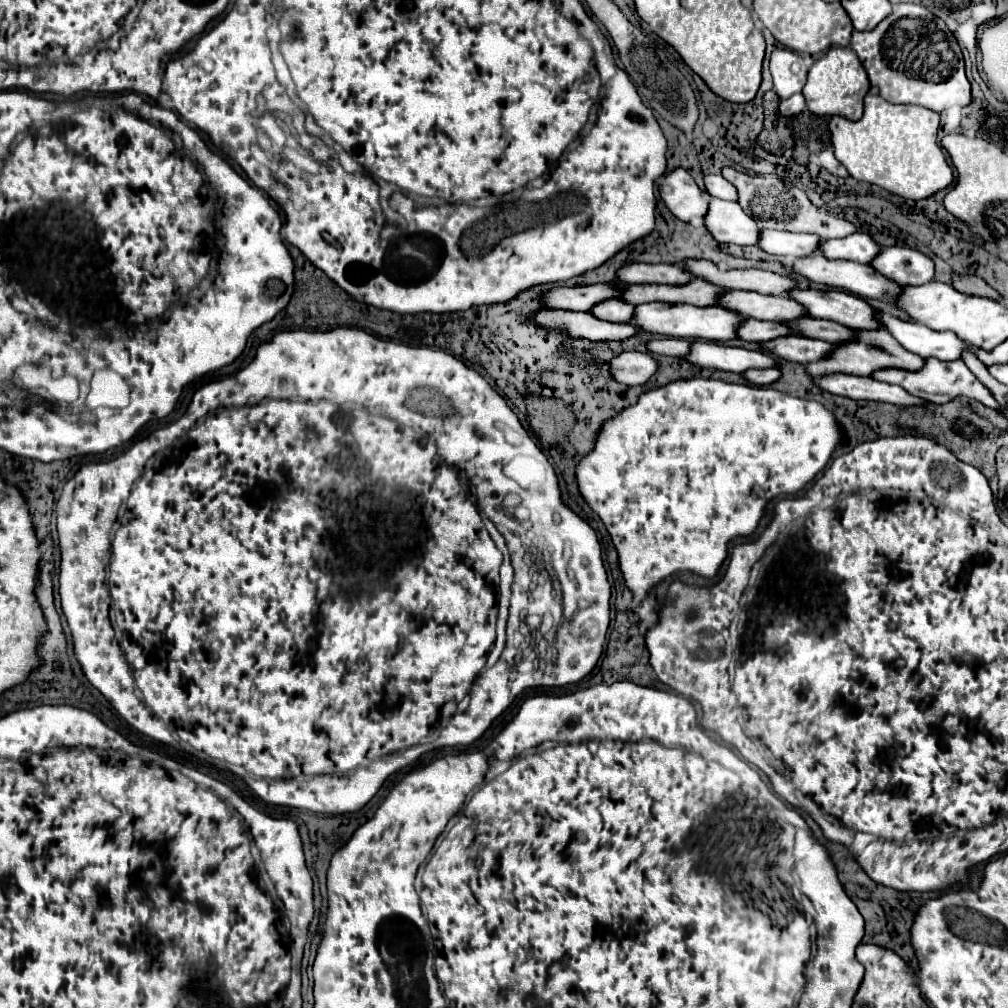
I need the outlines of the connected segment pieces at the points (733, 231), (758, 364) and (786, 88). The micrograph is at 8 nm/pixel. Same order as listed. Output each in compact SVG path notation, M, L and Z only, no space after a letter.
M710 198L710 210L706 216L706 228L718 242L756 246L760 240L760 226L750 218L738 202L726 202Z
M694 342L694 350L690 350L688 362L696 366L716 368L716 370L730 370L730 372L746 372L750 368L778 368L780 364L764 354L744 348L730 348L714 342Z
M776 48L770 54L770 74L774 80L774 92L780 98L790 98L796 92L802 92L806 84L808 66L802 56L788 48Z

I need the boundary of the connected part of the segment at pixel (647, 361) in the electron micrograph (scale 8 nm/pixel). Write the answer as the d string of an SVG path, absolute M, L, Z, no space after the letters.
M638 350L622 352L620 356L614 358L612 364L614 378L626 386L646 384L658 372L658 368L660 364L654 360L654 356L650 356L650 352L638 352Z

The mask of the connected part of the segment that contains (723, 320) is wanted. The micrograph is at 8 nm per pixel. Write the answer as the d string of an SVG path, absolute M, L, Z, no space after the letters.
M648 302L640 304L638 312L632 320L638 328L654 334L664 334L672 338L702 338L702 340L714 340L714 342L724 342L724 340L736 340L738 338L738 328L742 326L742 320L746 316L732 312L730 308L720 308L720 306L692 306L692 304L666 304L666 302Z

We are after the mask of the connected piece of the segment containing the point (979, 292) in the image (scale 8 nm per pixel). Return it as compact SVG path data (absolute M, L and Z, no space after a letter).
M952 274L952 288L962 294L970 294L970 296L984 296L996 302L1002 300L1000 294L994 292L994 288L990 288L988 284L984 284L982 278L972 276L972 274Z

